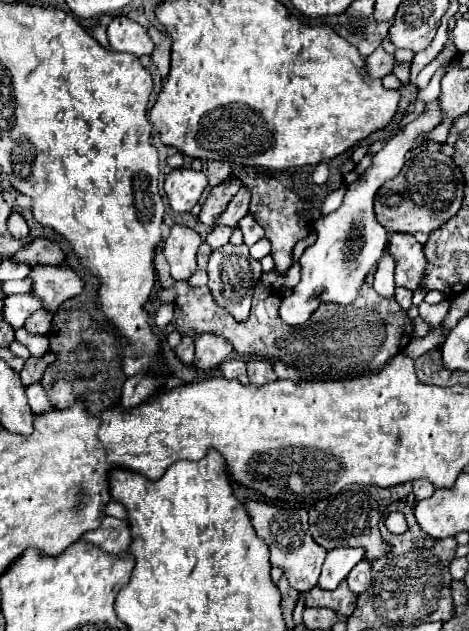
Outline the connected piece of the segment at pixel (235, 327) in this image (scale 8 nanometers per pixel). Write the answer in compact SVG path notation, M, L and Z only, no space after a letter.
M174 283L170 289L160 289L156 301L174 303L172 325L180 335L196 337L202 333L214 333L228 339L240 355L256 355L262 359L284 357L284 363L296 367L304 379L352 379L376 373L396 353L403 351L414 337L413 323L396 299L380 299L370 285L360 289L356 305L322 305L304 325L298 327L280 321L278 307L281 297L277 292L260 283L256 285L254 295L268 295L268 303L254 303L248 321L242 323L216 305L208 287L192 289L188 283Z

